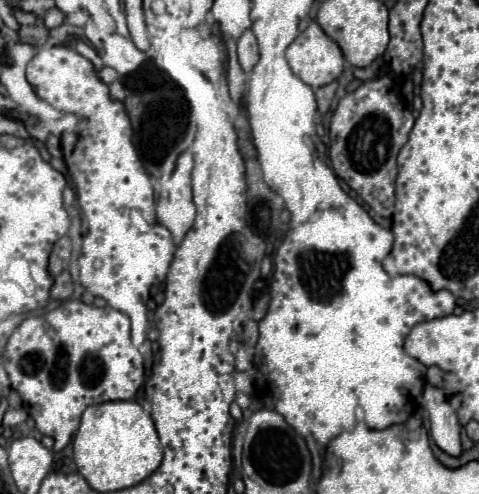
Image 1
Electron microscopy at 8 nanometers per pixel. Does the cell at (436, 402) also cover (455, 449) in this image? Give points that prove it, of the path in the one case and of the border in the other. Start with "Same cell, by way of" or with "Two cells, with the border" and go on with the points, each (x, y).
Same cell, by way of (440, 427)

